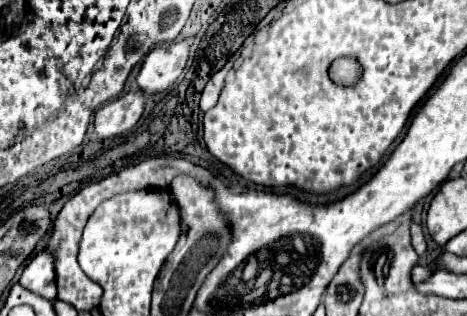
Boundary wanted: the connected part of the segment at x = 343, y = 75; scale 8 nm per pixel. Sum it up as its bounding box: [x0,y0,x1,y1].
[330,59,360,85]

